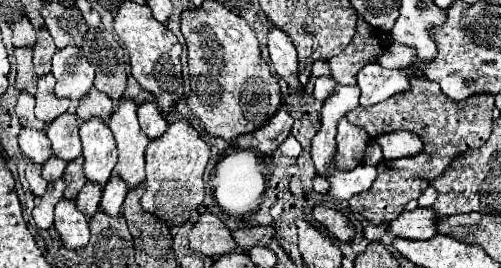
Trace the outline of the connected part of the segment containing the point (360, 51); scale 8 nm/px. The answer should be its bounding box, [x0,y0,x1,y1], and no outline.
[329,18,389,84]

